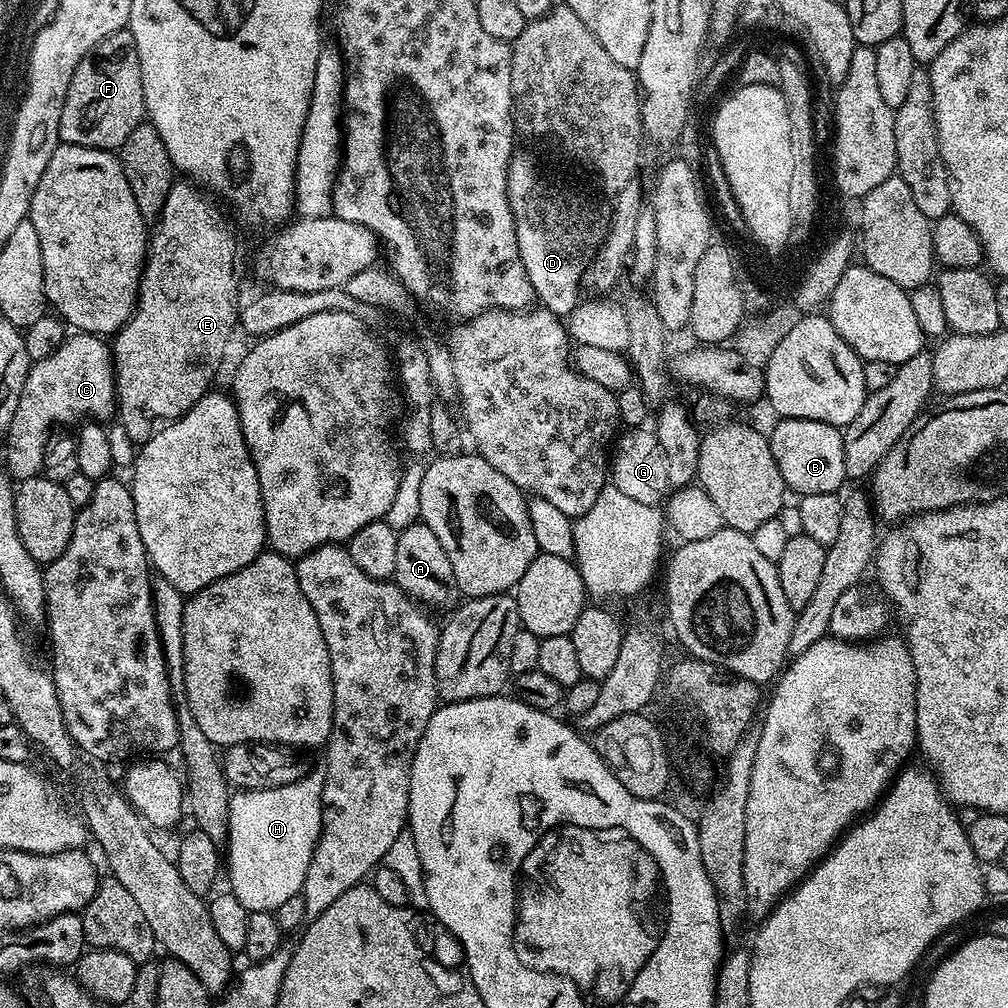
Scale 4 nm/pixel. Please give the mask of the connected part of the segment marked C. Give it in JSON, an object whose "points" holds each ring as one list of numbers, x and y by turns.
{"points":[[77,331,75,334,69,335,62,342,62,346,58,346,58,350,54,350,54,354,50,354,50,358,42,358,35,361,28,369,28,377,26,378,26,386,22,386,22,398,18,398,18,410,14,410,14,418,10,422,6,433,6,439,8,439,8,453,5,454,4,460,6,465,6,471,9,477,15,478,17,481,25,480,31,476,37,475,43,469,44,466,44,450,49,443,50,435,48,431,51,430,52,424,72,424,77,422,87,421,89,418,95,418,97,421,107,421,107,416,110,417,116,411,116,367,112,365,112,350,111,347,101,337,94,336,90,332]]}

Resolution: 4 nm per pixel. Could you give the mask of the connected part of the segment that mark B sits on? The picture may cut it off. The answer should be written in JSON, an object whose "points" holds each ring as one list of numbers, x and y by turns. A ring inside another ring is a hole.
{"points":[[785,416,775,421,768,436,768,445,778,462,778,474,782,474,785,489,796,492,797,497,806,494,839,493,846,484,846,454,844,434,841,429,826,422,810,418,790,418]]}

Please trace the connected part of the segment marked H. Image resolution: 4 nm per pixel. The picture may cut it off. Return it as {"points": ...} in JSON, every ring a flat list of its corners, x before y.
{"points":[[309,771,293,784,236,790,230,796,226,880,248,912,275,912,286,898,301,895,322,830,325,773]]}

